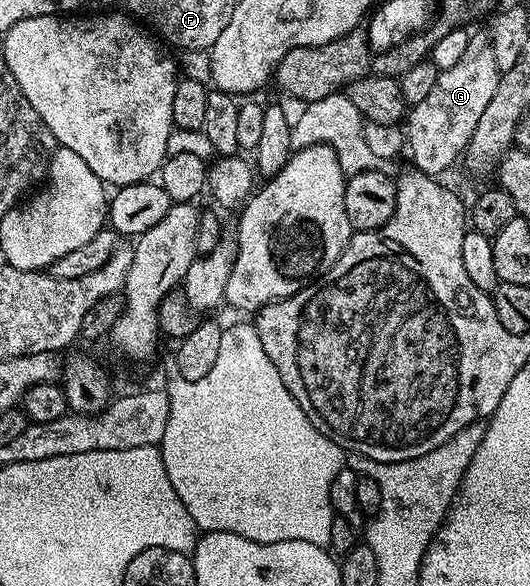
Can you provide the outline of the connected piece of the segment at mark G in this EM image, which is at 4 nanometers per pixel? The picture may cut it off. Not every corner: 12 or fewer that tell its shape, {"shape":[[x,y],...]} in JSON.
{"shape":[[489,31],[409,109],[417,171],[463,159],[499,75]]}

